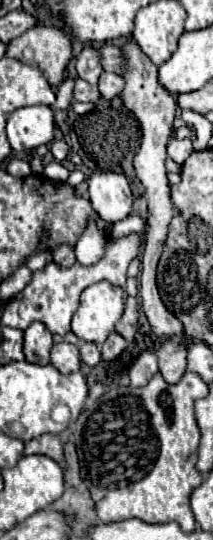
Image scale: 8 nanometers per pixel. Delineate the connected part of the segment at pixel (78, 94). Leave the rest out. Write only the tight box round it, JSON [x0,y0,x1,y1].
[74,79,100,103]

